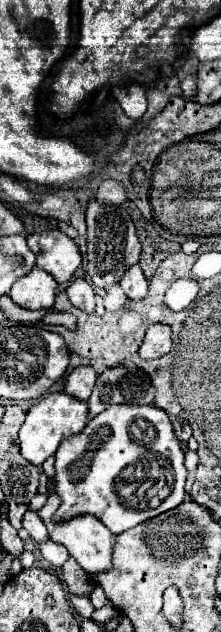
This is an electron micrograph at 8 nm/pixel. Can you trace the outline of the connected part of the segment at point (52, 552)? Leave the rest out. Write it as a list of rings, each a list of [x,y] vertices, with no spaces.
[[[47,540],[47,542],[39,542],[39,552],[41,552],[41,556],[47,560],[47,562],[51,562],[53,566],[63,566],[65,562],[67,562],[67,558],[69,558],[69,552],[65,550],[65,546],[61,546],[61,544],[55,544],[55,542],[51,542],[51,540]]]

